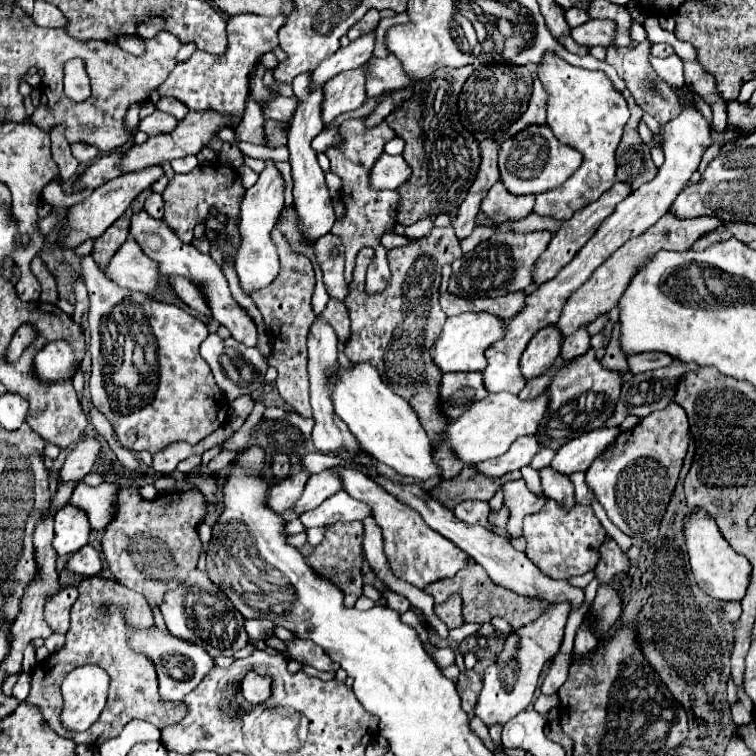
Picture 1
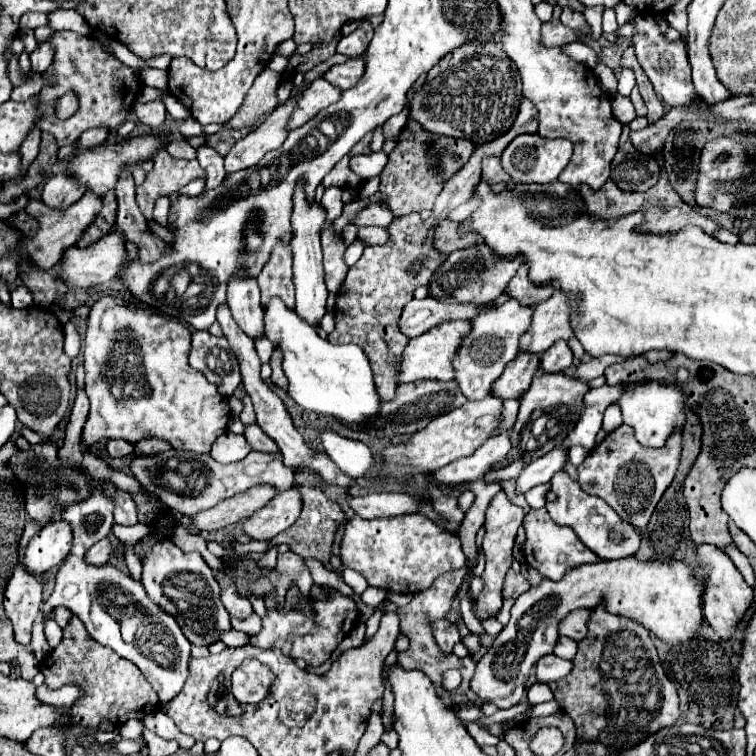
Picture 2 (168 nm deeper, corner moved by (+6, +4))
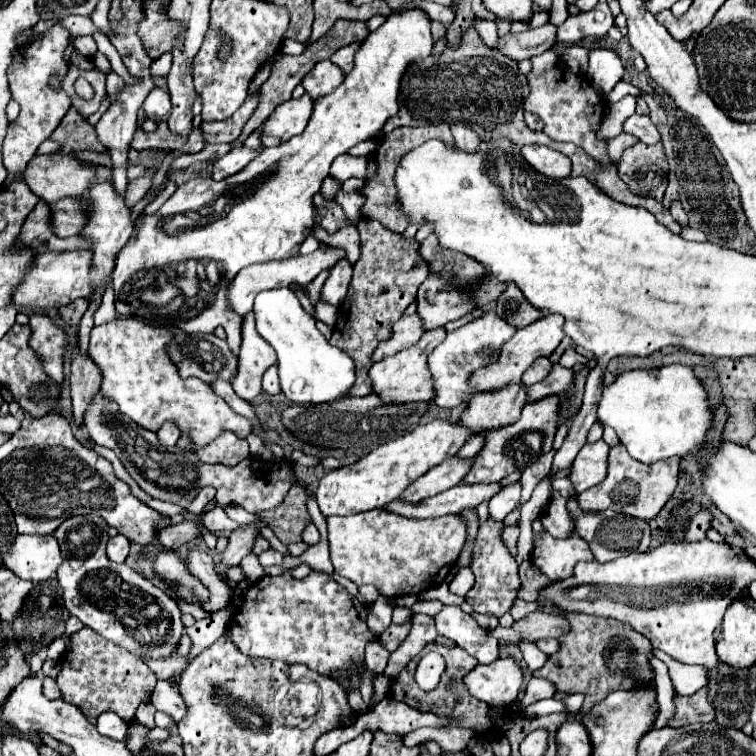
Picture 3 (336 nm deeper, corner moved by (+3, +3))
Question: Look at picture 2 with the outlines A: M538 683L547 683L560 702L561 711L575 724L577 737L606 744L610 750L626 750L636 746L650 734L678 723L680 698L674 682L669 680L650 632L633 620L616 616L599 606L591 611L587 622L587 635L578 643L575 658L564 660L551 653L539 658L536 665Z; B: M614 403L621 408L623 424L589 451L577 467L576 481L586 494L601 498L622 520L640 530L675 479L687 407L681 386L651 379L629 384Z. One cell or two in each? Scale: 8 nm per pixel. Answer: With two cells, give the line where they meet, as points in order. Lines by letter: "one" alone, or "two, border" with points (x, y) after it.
A: two, border (572, 661), (571, 669), (565, 675), (547, 683)
B: two, border (623, 424), (632, 430), (642, 445), (648, 447), (660, 447), (676, 430), (680, 432)

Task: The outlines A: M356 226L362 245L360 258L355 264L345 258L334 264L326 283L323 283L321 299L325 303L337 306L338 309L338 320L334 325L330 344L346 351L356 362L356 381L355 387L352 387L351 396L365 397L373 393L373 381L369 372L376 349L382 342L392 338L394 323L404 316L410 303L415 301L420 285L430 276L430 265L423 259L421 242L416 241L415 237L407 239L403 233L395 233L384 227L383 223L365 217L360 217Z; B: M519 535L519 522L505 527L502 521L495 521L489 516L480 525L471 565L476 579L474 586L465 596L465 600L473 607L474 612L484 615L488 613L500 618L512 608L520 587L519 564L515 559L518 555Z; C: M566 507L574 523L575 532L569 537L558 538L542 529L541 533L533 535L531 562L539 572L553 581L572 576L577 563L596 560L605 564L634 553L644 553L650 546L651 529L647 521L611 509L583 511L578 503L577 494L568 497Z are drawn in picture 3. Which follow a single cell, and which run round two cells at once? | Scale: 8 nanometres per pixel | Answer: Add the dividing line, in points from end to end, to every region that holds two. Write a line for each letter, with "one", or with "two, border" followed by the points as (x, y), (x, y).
A: two, border (353, 264), (347, 290), (337, 306)
B: two, border (505, 527), (501, 537), (507, 550), (514, 557)
C: two, border (575, 532), (587, 543), (594, 559)

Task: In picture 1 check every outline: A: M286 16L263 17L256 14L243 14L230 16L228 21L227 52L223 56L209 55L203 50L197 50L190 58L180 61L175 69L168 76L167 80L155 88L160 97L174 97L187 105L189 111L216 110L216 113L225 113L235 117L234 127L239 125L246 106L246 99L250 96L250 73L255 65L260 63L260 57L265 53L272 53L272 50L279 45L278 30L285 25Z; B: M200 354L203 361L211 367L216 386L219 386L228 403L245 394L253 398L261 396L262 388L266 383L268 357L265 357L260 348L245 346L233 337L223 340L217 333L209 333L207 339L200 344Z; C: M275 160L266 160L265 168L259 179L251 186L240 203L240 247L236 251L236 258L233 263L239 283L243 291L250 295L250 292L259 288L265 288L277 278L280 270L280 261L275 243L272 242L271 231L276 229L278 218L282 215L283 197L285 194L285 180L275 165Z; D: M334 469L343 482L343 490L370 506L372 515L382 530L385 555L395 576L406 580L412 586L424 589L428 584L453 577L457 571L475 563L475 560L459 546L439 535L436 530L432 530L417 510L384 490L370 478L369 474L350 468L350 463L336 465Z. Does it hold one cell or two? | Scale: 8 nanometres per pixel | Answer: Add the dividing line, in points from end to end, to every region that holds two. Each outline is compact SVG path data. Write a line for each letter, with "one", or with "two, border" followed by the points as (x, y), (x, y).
A: one
B: one
C: one
D: one

